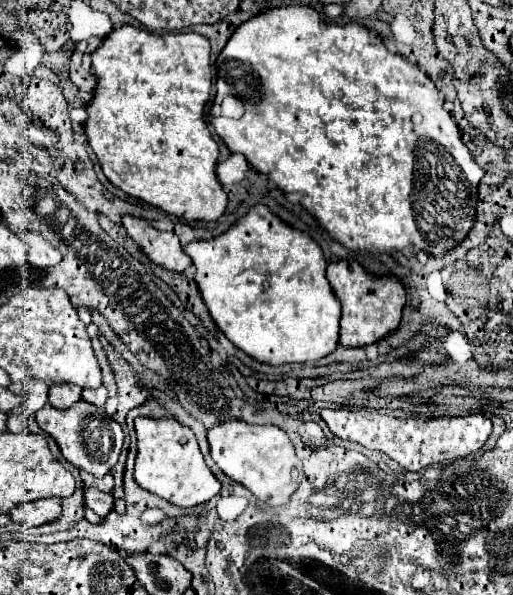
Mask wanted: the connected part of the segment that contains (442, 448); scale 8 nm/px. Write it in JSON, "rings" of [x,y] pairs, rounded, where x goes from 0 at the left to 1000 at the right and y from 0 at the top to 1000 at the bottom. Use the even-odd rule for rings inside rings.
{"rings":[[[630,687],[630,708],[665,738],[704,745],[715,755],[743,758],[770,771],[793,792],[821,792],[840,778],[895,771],[914,761],[934,758],[957,724],[961,711],[949,697],[910,697],[910,701],[766,701],[743,691],[680,691],[680,687]]]}

